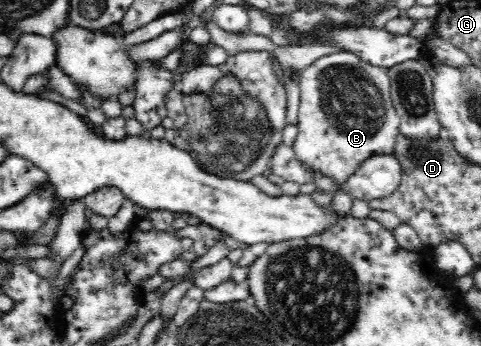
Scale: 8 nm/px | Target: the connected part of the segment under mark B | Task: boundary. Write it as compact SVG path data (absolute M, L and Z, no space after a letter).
M339 51L333 52L332 54L325 55L319 57L305 69L303 69L299 74L299 108L297 112L297 126L298 126L298 134L292 144L293 152L295 156L306 166L313 169L314 171L319 171L323 173L323 175L329 177L329 179L333 179L335 181L335 185L337 185L337 190L335 190L335 194L331 201L332 210L334 210L338 215L350 215L350 210L352 206L351 196L347 194L344 190L342 190L342 184L347 182L347 179L359 168L359 165L362 164L363 161L366 161L367 158L371 158L375 155L382 154L394 154L394 150L377 150L379 146L391 146L391 142L389 144L379 144L377 140L379 140L379 132L381 132L381 136L387 136L387 132L391 134L391 130L393 130L393 134L400 135L400 116L396 113L396 108L392 103L392 96L390 95L390 75L387 72L385 67L373 66L355 56L355 54L351 54L347 51Z

